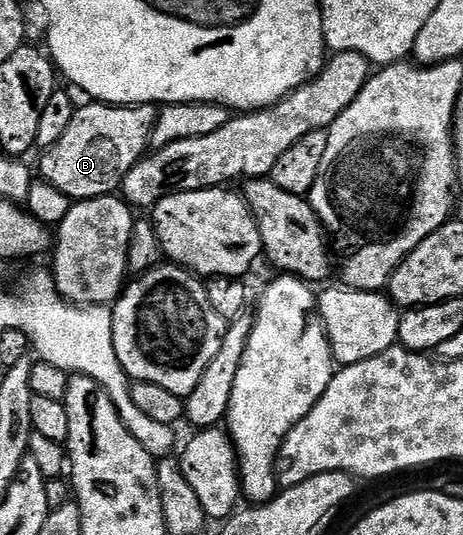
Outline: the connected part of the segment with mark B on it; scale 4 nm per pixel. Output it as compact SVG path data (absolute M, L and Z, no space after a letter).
M87 102L87 105L76 107L73 114L73 122L69 122L69 127L65 129L65 134L61 138L61 142L57 142L52 148L46 149L42 153L43 156L39 160L39 172L38 175L45 182L49 182L53 186L57 186L57 190L61 190L61 194L65 194L72 202L80 200L95 199L98 196L110 196L118 193L123 186L123 179L125 174L129 174L129 170L133 170L133 166L138 160L143 159L148 155L149 145L151 142L151 131L155 125L155 117L157 115L156 109L151 106L116 106L114 104L105 104L102 102Z

